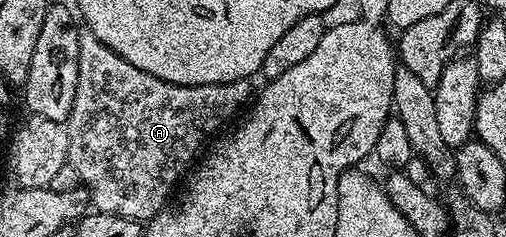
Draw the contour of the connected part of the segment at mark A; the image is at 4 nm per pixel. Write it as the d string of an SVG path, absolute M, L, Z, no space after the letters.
M88 29L82 30L79 37L79 89L75 89L75 105L71 105L71 113L67 120L70 135L68 166L75 169L78 180L83 184L85 190L89 192L90 204L103 215L114 215L115 217L136 219L138 221L152 220L153 216L159 214L166 204L170 202L169 194L172 193L173 186L180 181L181 174L185 170L188 172L194 160L202 154L201 146L204 145L205 138L208 135L215 134L228 119L234 118L233 120L236 120L242 114L241 106L245 102L245 106L250 102L251 96L255 91L255 87L252 87L251 84L252 82L249 79L236 79L230 83L180 87L174 83L163 81L151 73L143 73L143 69L135 69L135 65L131 65L131 61L123 61L123 57L119 57L119 53L107 49L107 45L103 45L103 41L99 41L99 37L95 37L95 33L91 33Z

